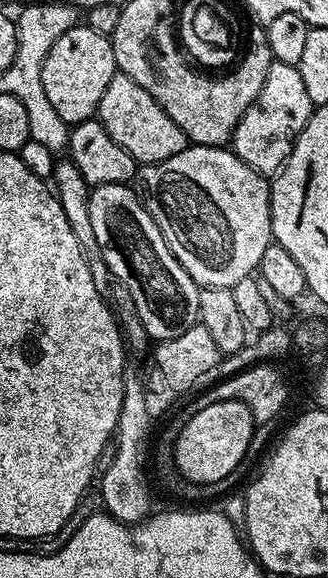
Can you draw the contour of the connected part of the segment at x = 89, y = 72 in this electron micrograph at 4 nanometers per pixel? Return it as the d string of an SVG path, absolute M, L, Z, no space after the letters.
M86 23L75 25L53 47L49 47L49 55L45 55L45 63L41 67L41 84L45 86L45 96L53 103L53 111L68 127L80 125L82 121L92 120L99 112L101 95L105 95L105 87L109 87L109 79L115 77L117 70L113 59L113 47L110 37L97 35Z

